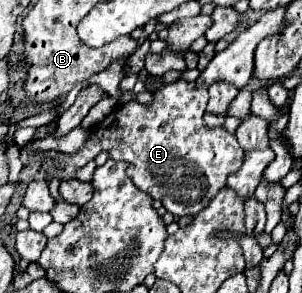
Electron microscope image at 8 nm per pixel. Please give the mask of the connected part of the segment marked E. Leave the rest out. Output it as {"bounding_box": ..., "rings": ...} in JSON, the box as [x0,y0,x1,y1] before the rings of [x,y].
{"bounding_box":[36,80,242,216],"rings":[[[178,80],[158,92],[152,94],[152,102],[150,104],[140,104],[138,100],[126,102],[126,104],[118,104],[114,106],[114,110],[96,126],[90,128],[90,136],[84,142],[84,146],[76,152],[76,154],[62,154],[62,152],[36,152],[36,156],[40,160],[50,158],[54,162],[54,168],[50,170],[48,180],[58,178],[58,180],[70,180],[76,176],[76,172],[86,166],[90,160],[94,160],[102,150],[110,152],[112,160],[124,160],[128,164],[128,176],[132,178],[132,182],[146,192],[148,196],[152,196],[154,200],[160,200],[162,206],[174,214],[174,216],[194,216],[200,210],[204,210],[210,204],[210,198],[214,198],[214,194],[218,194],[220,188],[226,186],[226,178],[228,174],[232,174],[234,170],[238,170],[238,166],[242,166],[242,148],[236,140],[234,134],[226,132],[224,126],[218,128],[206,128],[202,116],[206,112],[206,102],[208,102],[208,90],[204,86],[196,86],[194,82],[186,82],[186,80]]]}

